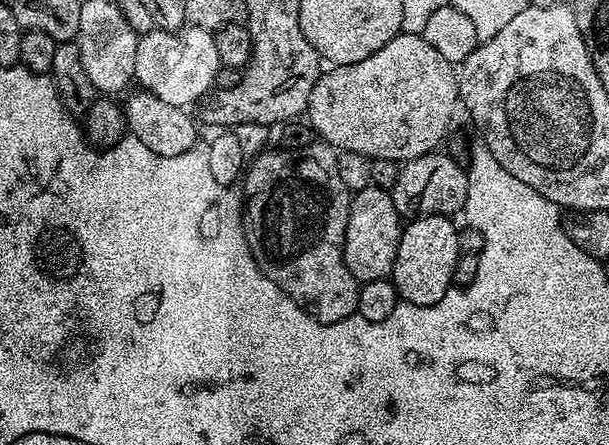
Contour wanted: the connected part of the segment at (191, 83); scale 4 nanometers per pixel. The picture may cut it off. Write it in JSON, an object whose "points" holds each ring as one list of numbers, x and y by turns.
{"points":[[186,26,178,31,147,29,136,42,134,78,139,87,152,92,162,102,180,107,197,103,215,85,221,67,215,35,207,28]]}

